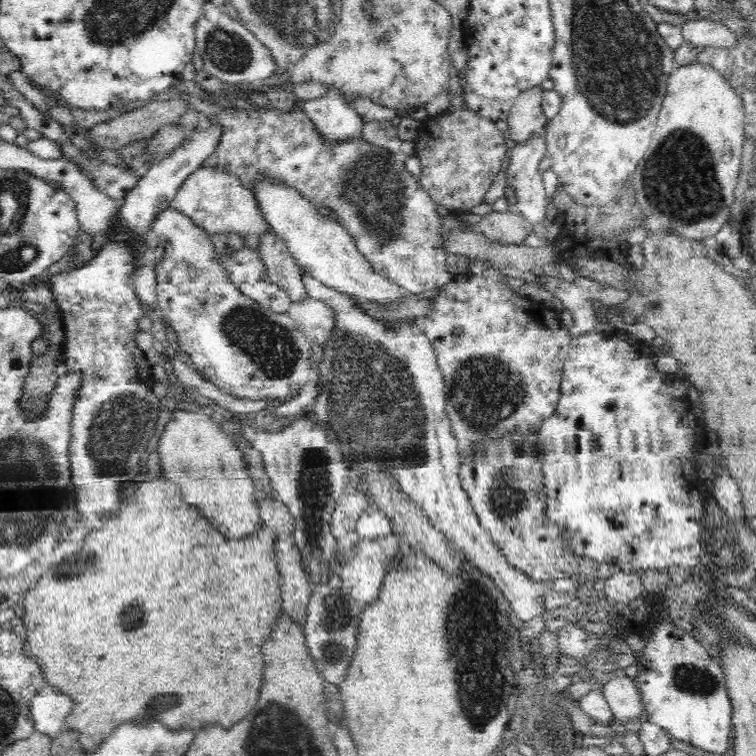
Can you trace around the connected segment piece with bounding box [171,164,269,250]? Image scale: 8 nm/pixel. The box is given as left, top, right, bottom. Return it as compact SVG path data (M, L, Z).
M204 164L194 169L180 186L171 206L188 215L196 226L202 227L208 234L238 234L246 245L256 250L258 237L269 228L258 208L253 190L245 188L237 174L219 164Z

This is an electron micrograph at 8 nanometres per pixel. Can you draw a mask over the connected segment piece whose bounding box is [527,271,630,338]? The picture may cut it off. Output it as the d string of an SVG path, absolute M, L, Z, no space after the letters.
M541 271L527 275L528 279L535 279L537 276L539 286L551 292L556 298L560 298L564 308L570 310L574 320L574 326L569 329L571 338L582 336L587 332L601 328L598 320L596 320L594 302L600 302L600 304L604 304L606 307L613 307L614 305L626 302L630 296L630 289L618 289L606 281L600 281L582 273L576 273L574 280L565 280L560 275L554 278L554 276L547 276L545 272Z

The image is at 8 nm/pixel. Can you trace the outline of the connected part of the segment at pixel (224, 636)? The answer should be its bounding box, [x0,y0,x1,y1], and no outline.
[20,454,283,753]

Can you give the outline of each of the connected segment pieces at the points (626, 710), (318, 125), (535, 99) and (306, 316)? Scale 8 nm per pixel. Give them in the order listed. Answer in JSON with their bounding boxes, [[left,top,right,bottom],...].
[[601,673,645,724],[297,89,365,142],[505,86,549,144],[287,297,336,343]]

